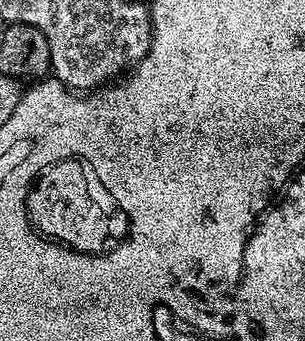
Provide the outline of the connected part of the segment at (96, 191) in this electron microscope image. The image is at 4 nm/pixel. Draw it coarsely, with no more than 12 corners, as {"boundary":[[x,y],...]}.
{"boundary":[[88,153],[41,160],[24,213],[36,241],[112,257],[132,213]]}

